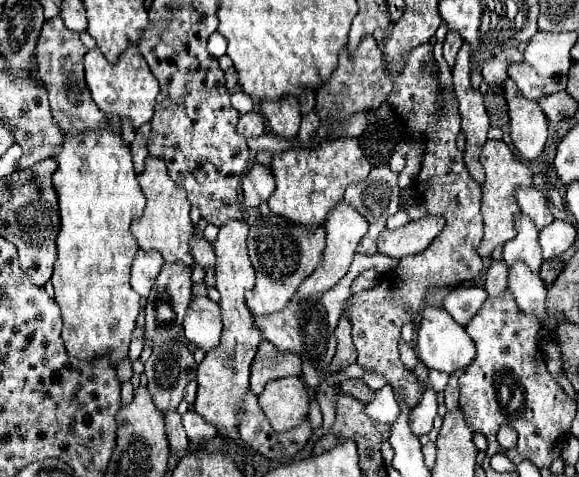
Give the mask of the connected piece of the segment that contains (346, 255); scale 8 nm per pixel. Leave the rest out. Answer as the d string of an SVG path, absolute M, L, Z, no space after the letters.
M341 202L339 206L335 206L329 212L327 222L325 222L325 232L327 232L327 246L325 246L325 252L323 252L323 260L319 262L319 268L315 268L315 272L299 286L297 296L301 300L307 300L311 296L321 296L331 286L335 286L339 278L343 278L347 274L349 264L351 264L353 256L355 256L355 248L357 248L357 244L361 242L361 238L367 232L367 220L359 212L355 212L355 208Z

